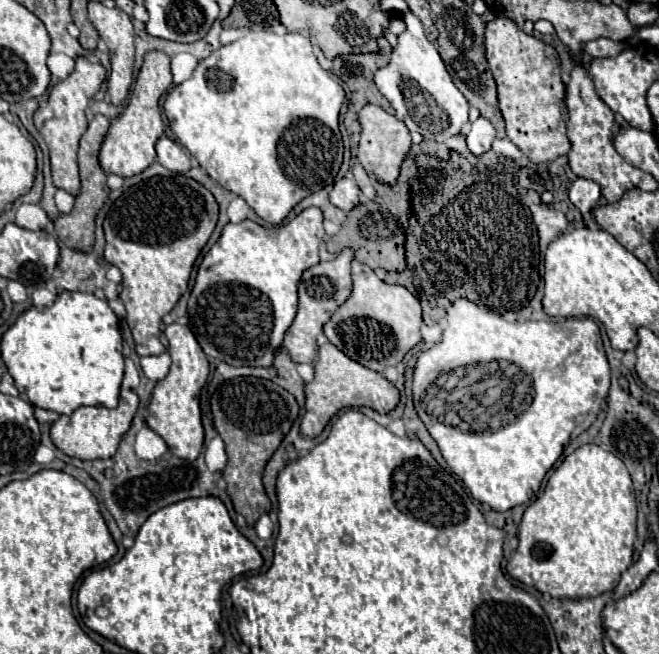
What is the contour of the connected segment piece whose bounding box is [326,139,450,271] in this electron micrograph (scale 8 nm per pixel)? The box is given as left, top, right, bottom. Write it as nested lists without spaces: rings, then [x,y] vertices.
[[[424,139],[420,145],[412,145],[408,157],[402,163],[402,171],[398,177],[398,183],[394,187],[388,185],[376,185],[378,195],[374,201],[368,201],[366,205],[356,205],[348,213],[348,221],[342,225],[342,231],[328,239],[328,251],[336,253],[342,251],[344,247],[352,247],[356,251],[356,259],[372,269],[386,269],[386,271],[404,271],[406,269],[406,229],[408,229],[408,219],[412,215],[412,191],[410,191],[410,181],[416,177],[416,155],[434,155],[440,159],[450,157],[450,149],[442,143],[434,143]]]

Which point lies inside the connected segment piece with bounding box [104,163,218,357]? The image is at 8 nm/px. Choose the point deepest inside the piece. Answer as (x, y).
(154, 232)

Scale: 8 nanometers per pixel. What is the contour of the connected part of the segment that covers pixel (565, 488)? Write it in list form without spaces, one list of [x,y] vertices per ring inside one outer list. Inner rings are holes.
[[[588,443],[588,445],[578,447],[574,453],[564,457],[564,461],[560,463],[558,469],[554,469],[542,495],[530,507],[526,507],[522,523],[518,527],[518,539],[520,539],[520,545],[506,565],[506,571],[512,579],[518,579],[520,583],[524,583],[528,587],[536,587],[540,593],[548,593],[554,599],[584,599],[584,597],[596,597],[606,591],[612,591],[614,585],[618,585],[622,571],[626,571],[632,565],[632,553],[634,553],[634,541],[636,541],[636,497],[634,497],[634,485],[630,481],[628,469],[622,465],[622,461],[616,455],[604,451],[598,445]]]

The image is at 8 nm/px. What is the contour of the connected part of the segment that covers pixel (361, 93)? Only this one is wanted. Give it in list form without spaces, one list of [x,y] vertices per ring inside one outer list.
[[[384,37],[378,39],[378,45],[380,45],[378,53],[342,55],[342,57],[334,59],[332,73],[336,77],[340,77],[352,91],[350,111],[344,117],[344,125],[350,133],[358,133],[358,111],[368,103],[380,105],[386,113],[394,113],[390,103],[386,101],[386,97],[380,95],[380,91],[376,89],[376,83],[374,83],[374,73],[380,67],[388,65],[392,47]]]

